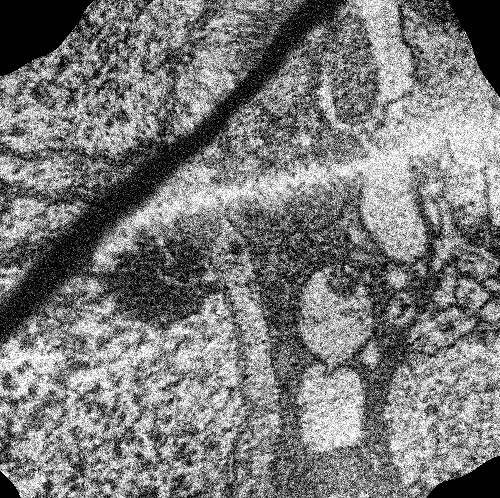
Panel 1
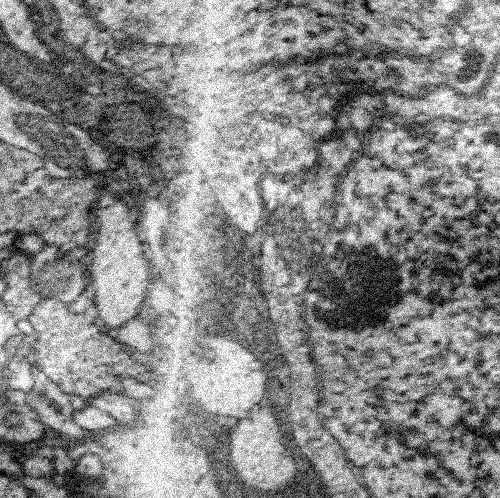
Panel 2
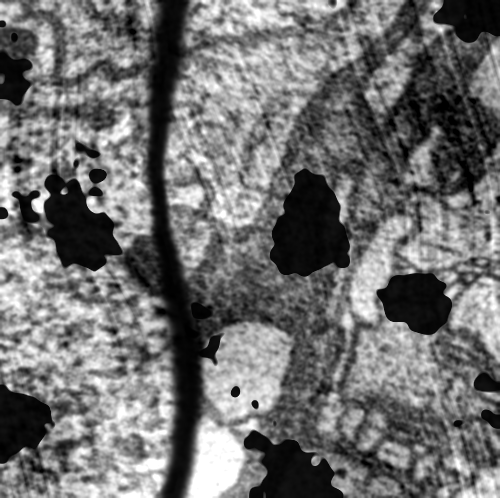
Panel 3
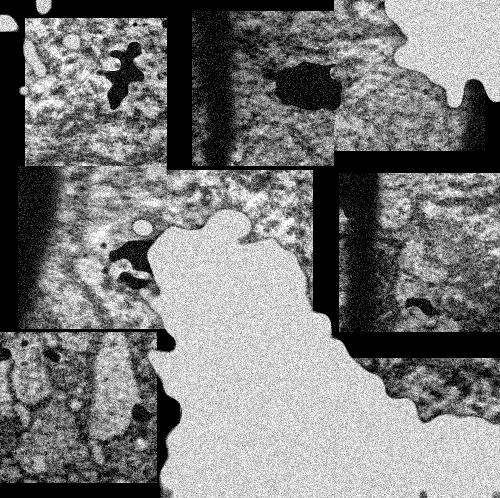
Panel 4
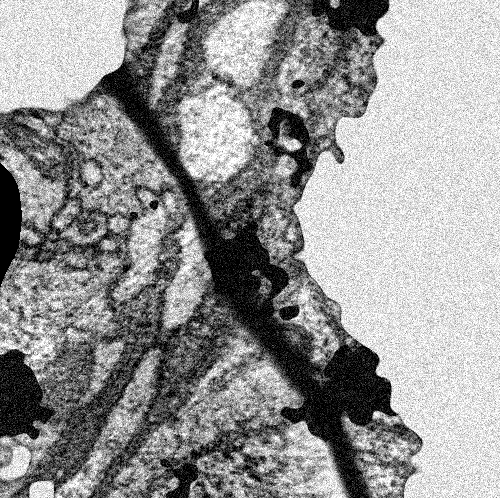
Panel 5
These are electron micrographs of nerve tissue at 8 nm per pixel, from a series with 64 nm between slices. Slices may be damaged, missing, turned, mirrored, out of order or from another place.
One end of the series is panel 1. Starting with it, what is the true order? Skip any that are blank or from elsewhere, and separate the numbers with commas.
1, 4, 2, 3, 5

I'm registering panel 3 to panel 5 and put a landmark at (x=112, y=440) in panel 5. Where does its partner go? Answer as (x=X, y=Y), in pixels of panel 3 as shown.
(x=397, y=67)

